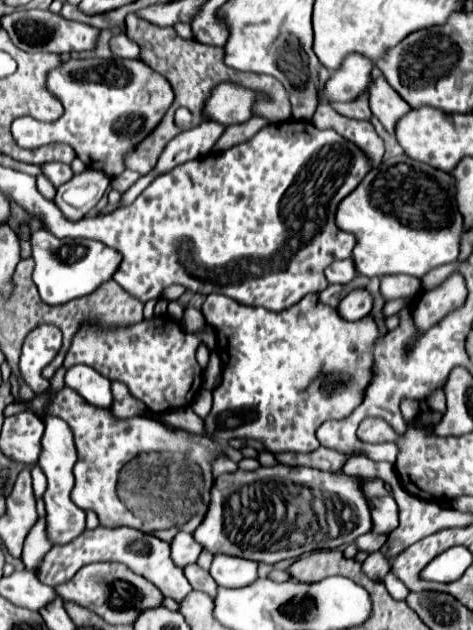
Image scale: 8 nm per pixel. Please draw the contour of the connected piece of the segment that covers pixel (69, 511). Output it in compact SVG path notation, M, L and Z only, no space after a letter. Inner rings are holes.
M45 416L45 434L41 438L41 454L39 454L39 466L47 476L47 492L43 496L45 508L47 508L47 538L51 544L69 544L73 538L77 538L85 530L85 512L77 508L71 500L73 490L73 464L75 464L75 444L71 430L65 420L59 420L57 416Z

